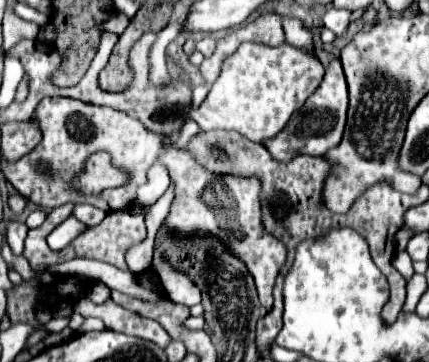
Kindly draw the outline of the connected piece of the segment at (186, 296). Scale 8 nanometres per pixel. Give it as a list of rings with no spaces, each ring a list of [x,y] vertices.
[[[159,239],[155,241],[155,257],[153,257],[153,271],[159,275],[163,287],[165,287],[165,295],[169,301],[173,303],[181,303],[181,305],[197,305],[201,301],[201,291],[183,275],[177,273],[169,263],[163,261],[163,247],[159,243]]]

